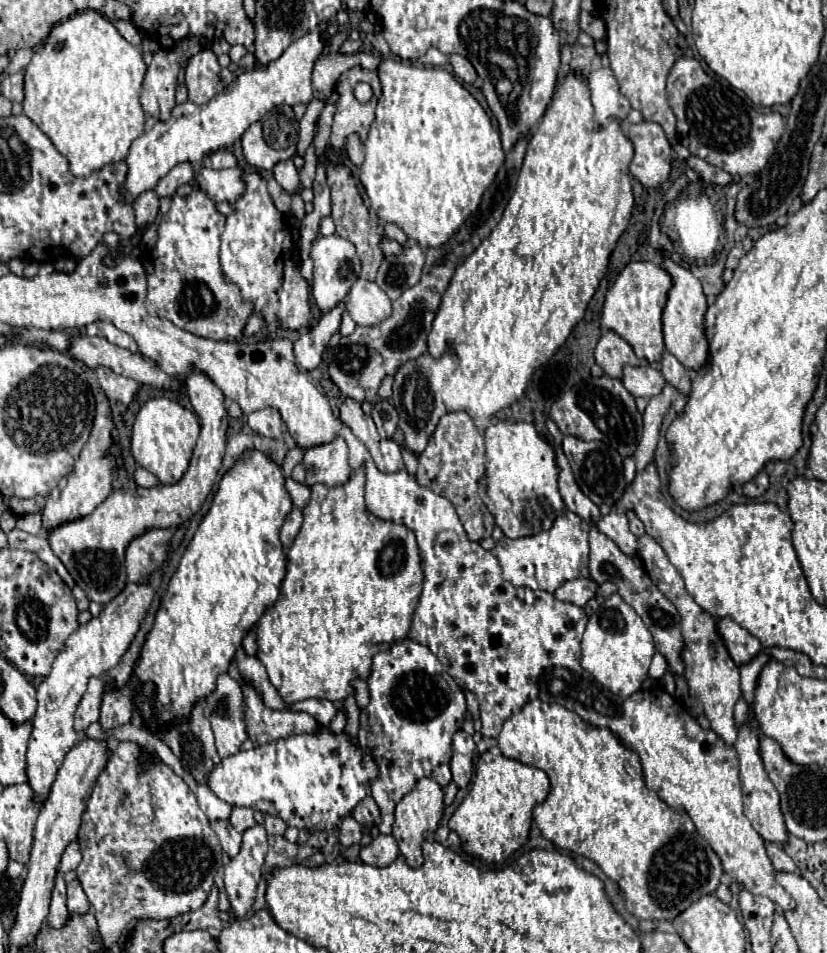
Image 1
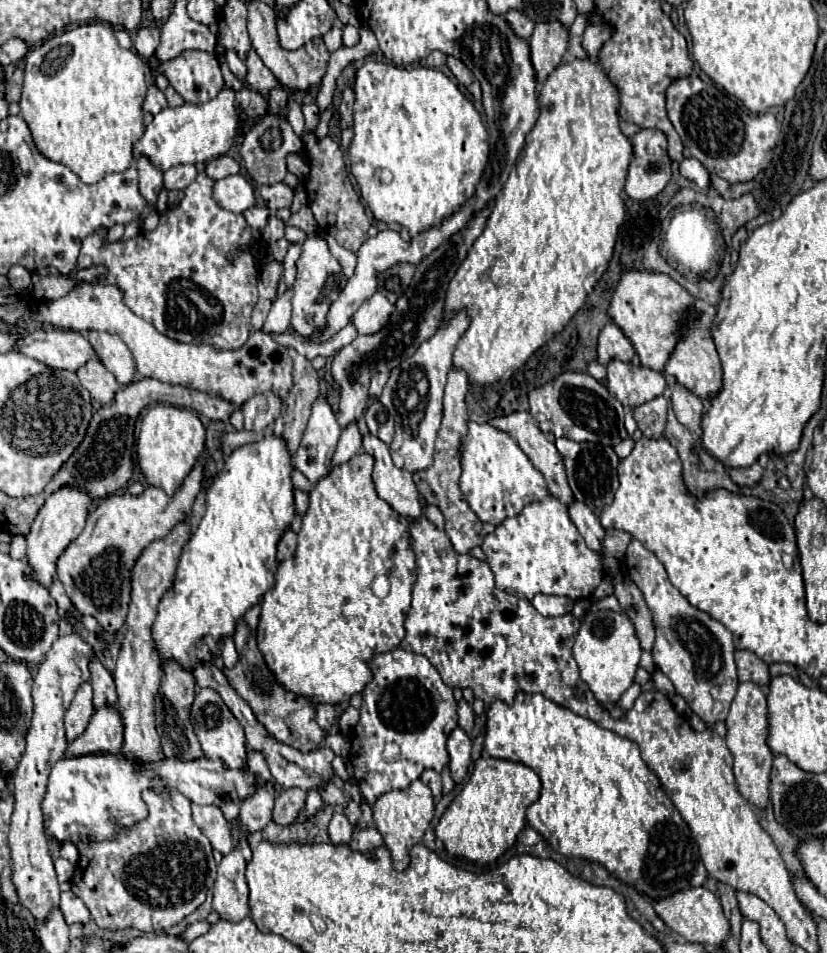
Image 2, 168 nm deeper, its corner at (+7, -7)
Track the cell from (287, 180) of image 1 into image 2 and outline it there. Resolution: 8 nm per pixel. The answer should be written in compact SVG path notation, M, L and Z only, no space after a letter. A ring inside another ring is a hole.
M283 182L273 184L273 186L261 186L259 192L261 192L261 198L265 200L269 210L279 210L279 208L289 208L291 206L293 190Z

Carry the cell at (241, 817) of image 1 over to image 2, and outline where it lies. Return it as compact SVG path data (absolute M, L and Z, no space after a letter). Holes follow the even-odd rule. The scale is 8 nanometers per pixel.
M267 782L249 800L243 802L239 818L247 832L261 832L269 822L273 814L273 802L275 802L275 784Z

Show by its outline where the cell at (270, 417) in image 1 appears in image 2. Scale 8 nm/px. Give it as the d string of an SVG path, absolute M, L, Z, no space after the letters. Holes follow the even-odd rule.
M273 390L251 396L241 408L245 416L245 428L255 430L255 432L263 430L279 416L279 406L281 406L281 400Z

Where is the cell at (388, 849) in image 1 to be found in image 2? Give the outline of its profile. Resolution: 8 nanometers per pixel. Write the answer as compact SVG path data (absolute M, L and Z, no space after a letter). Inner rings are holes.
M355 828L351 842L349 842L351 850L363 852L363 854L369 854L373 848L377 848L381 844L383 844L383 838L377 832L377 828Z

